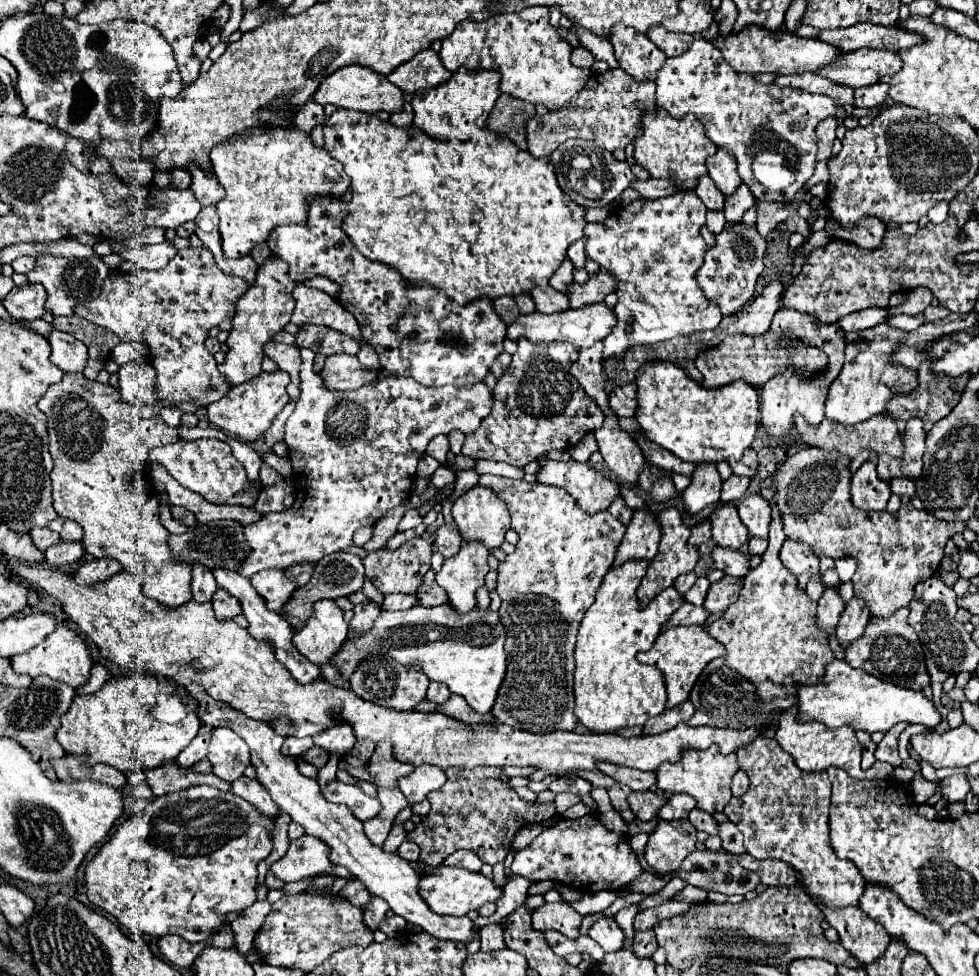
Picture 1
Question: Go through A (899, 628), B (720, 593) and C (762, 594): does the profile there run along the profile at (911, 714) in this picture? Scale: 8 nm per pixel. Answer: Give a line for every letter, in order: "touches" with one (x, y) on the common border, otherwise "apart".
A: touches (880, 678)
B: apart
C: touches (811, 683)

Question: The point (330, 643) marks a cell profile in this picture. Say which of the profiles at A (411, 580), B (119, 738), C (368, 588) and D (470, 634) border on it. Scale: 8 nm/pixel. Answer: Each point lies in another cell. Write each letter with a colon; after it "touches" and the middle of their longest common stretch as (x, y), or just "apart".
A: apart
B: apart
C: apart
D: touches (338, 650)

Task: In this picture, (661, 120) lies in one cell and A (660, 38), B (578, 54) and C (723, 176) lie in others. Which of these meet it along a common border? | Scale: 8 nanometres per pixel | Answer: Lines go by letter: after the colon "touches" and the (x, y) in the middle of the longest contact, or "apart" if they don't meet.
A: apart
B: apart
C: touches (706, 160)

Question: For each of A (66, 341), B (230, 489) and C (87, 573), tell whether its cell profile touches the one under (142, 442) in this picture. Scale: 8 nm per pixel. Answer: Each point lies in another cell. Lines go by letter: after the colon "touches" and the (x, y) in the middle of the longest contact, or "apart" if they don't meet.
A: touches (73, 372)
B: touches (159, 446)
C: touches (108, 557)

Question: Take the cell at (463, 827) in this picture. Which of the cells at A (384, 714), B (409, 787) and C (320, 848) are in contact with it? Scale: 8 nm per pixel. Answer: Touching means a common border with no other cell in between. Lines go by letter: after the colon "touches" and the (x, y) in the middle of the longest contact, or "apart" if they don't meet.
A: touches (474, 767)
B: touches (440, 787)
C: apart

